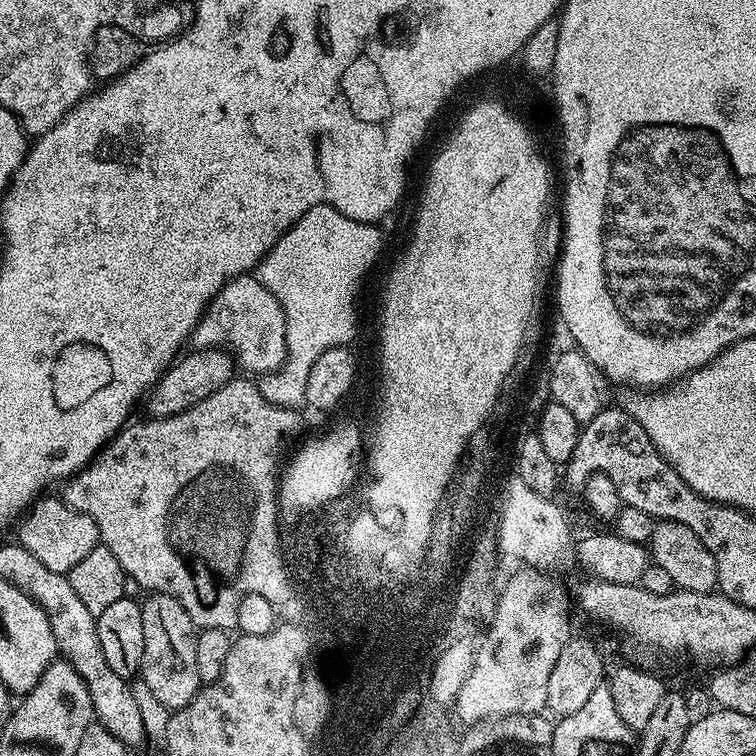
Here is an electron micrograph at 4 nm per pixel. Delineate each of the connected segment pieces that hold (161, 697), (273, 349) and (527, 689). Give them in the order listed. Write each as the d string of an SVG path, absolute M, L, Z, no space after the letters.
M153 592L145 595L140 609L142 610L142 638L144 653L139 675L144 676L148 692L167 710L185 708L196 697L202 685L198 678L198 662L194 658L196 645L196 623L190 614L170 594Z
M255 275L236 276L230 283L224 284L220 293L208 303L204 317L196 323L196 329L192 331L190 344L196 350L227 349L232 353L237 365L241 369L244 367L248 372L256 372L255 374L278 372L284 366L286 355L284 350L284 311L278 298L274 298L274 294L270 294L270 290L266 290L266 286L262 286Z
M524 566L521 570L521 574L516 575L515 579L512 579L511 587L505 592L503 603L500 605L500 614L497 617L496 626L492 629L492 634L488 637L488 642L481 651L484 658L482 662L478 662L478 670L480 674L477 676L474 685L466 686L467 698L465 704L461 707L461 711L462 713L467 714L467 718L476 719L476 717L482 716L488 711L512 711L516 712L520 718L533 714L540 714L545 711L548 703L548 699L546 698L546 686L550 686L550 674L554 670L554 662L558 662L558 654L562 654L562 646L566 646L566 642L573 635L572 624L568 621L568 596L564 593L563 586L555 584L555 582L548 576L551 575L549 575L547 571L535 567Z

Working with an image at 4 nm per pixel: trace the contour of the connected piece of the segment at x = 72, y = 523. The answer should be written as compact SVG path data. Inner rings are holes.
M48 498L37 499L23 517L25 520L20 528L18 543L30 550L30 554L34 554L34 558L38 558L38 562L42 562L50 570L66 574L74 566L78 566L78 562L82 562L82 558L90 554L90 550L94 550L100 544L100 531L94 518L74 510L65 504L63 499L44 499Z

